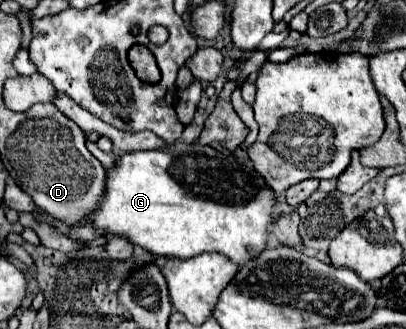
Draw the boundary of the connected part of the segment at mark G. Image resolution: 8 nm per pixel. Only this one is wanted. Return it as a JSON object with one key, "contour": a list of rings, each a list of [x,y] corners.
{"contour":[[[175,141],[165,151],[135,151],[121,155],[115,169],[107,171],[107,191],[99,209],[91,215],[91,223],[97,229],[105,229],[107,235],[125,235],[133,245],[139,245],[153,255],[189,259],[213,251],[243,265],[265,249],[273,207],[275,193],[265,179],[233,153],[211,145],[185,145]]]}

